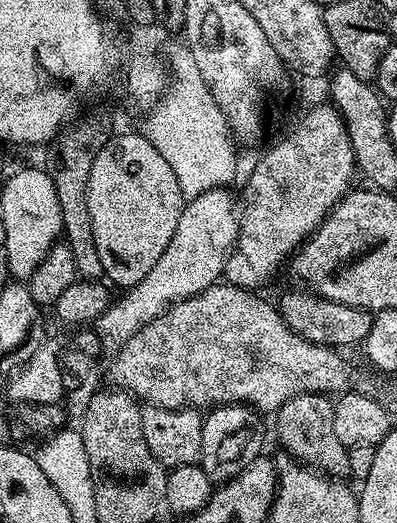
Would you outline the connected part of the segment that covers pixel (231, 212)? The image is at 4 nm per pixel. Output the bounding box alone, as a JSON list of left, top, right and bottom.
[92,188,239,360]

